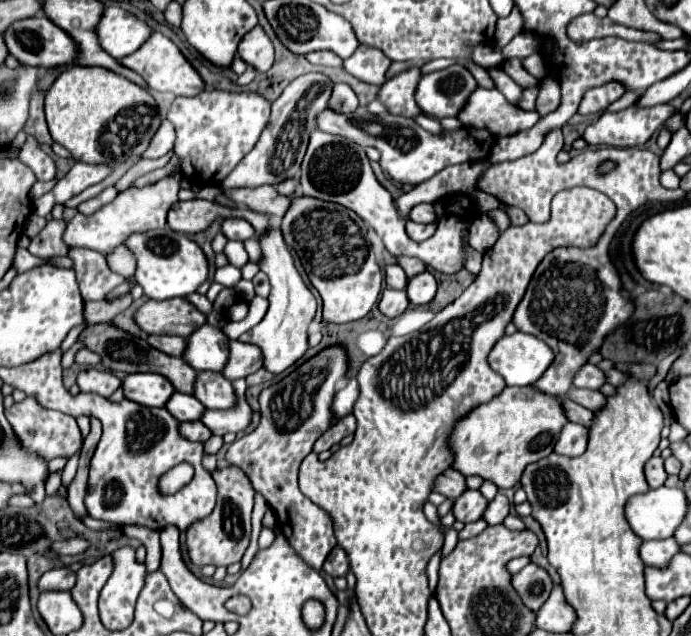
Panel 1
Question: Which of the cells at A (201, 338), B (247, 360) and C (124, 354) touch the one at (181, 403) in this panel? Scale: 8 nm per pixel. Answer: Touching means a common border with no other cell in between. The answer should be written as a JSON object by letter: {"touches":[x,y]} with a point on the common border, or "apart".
{"A":"apart","B":"apart","C":{"touches":[184,392]}}

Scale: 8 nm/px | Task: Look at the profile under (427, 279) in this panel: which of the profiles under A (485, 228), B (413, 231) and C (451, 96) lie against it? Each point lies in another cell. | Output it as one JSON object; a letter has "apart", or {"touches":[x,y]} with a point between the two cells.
{"A":"apart","B":"apart","C":"apart"}

